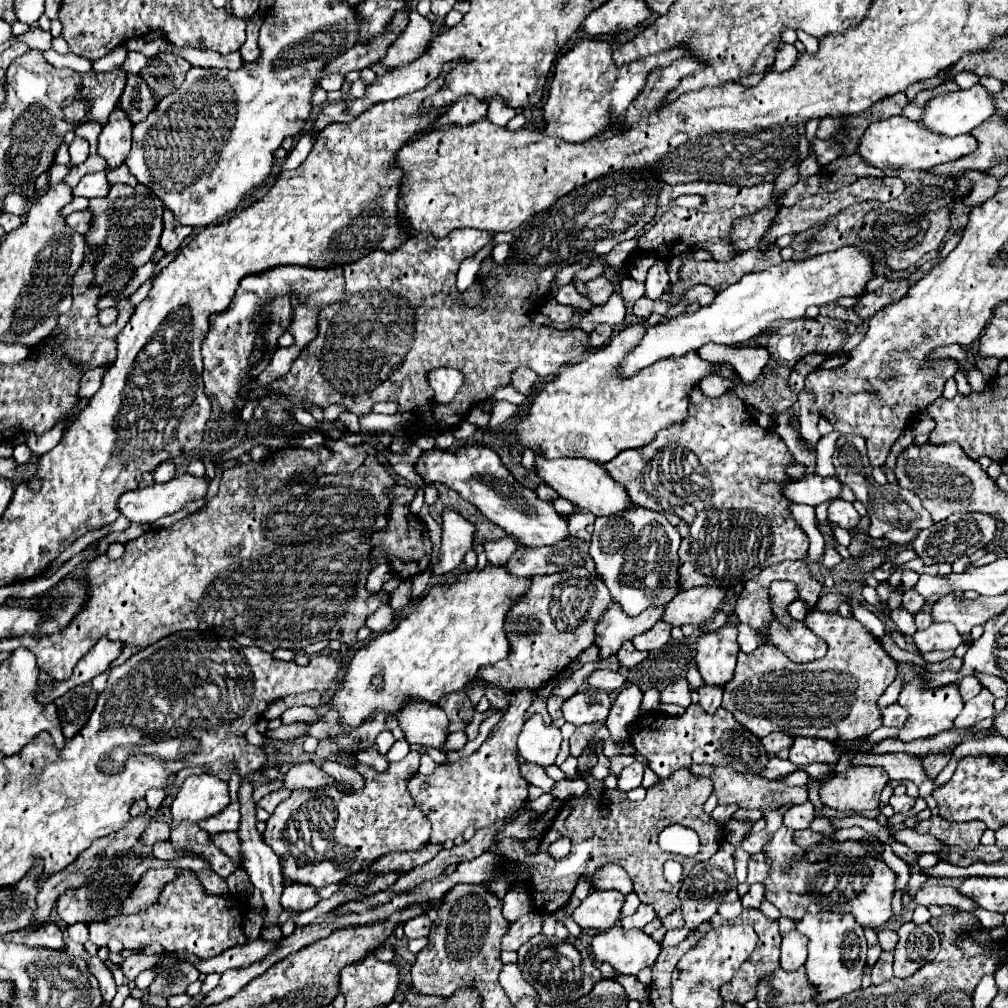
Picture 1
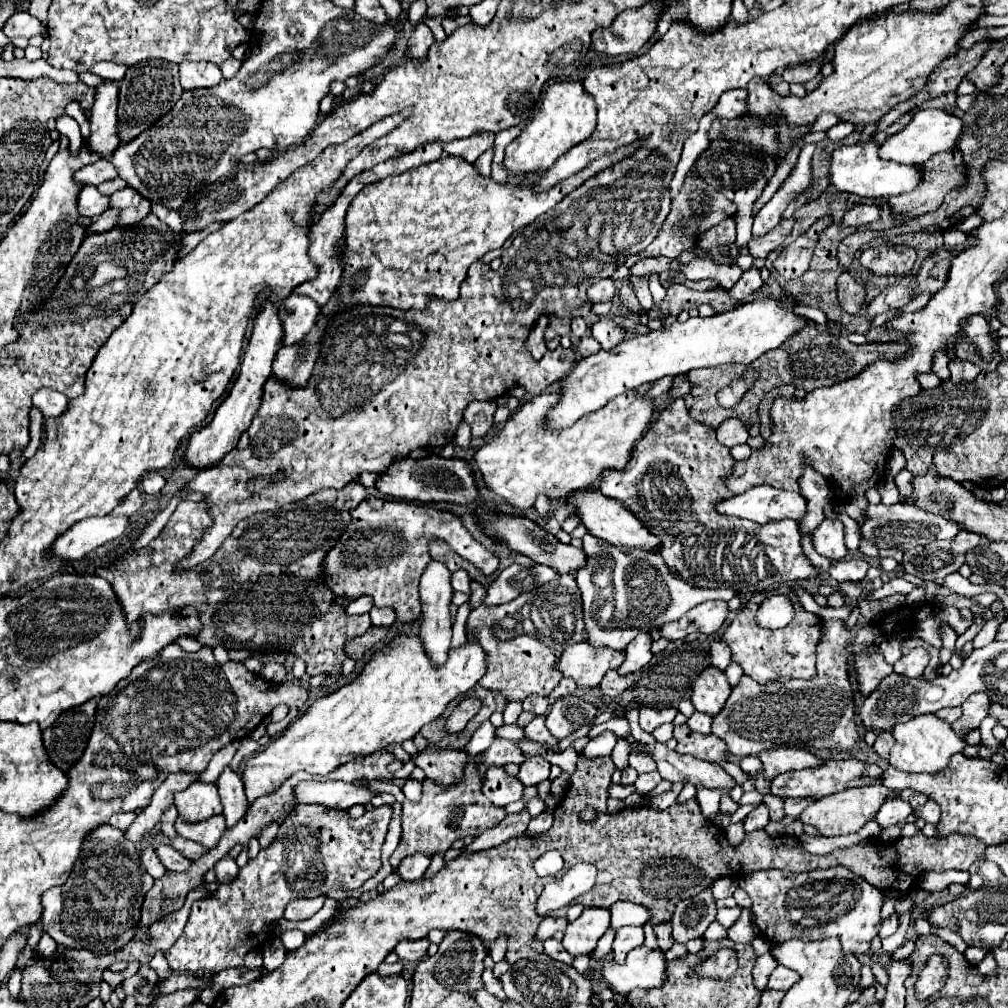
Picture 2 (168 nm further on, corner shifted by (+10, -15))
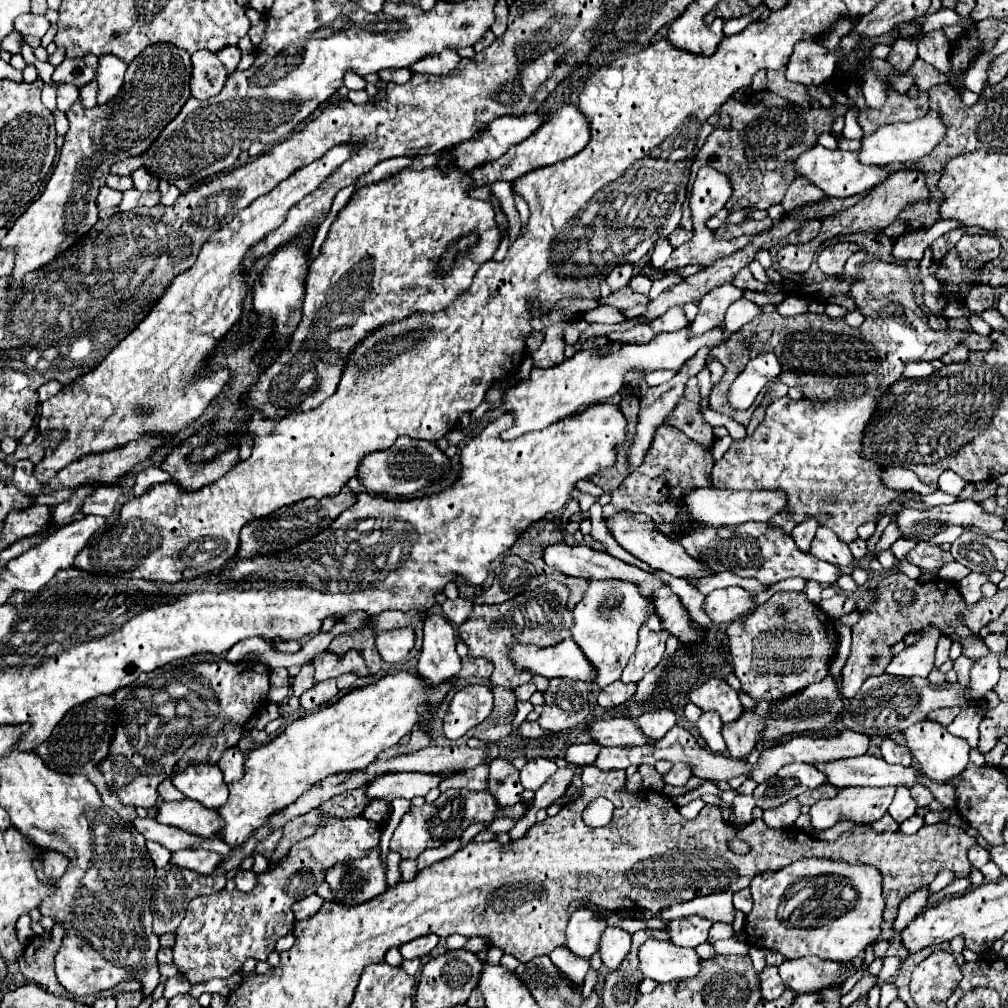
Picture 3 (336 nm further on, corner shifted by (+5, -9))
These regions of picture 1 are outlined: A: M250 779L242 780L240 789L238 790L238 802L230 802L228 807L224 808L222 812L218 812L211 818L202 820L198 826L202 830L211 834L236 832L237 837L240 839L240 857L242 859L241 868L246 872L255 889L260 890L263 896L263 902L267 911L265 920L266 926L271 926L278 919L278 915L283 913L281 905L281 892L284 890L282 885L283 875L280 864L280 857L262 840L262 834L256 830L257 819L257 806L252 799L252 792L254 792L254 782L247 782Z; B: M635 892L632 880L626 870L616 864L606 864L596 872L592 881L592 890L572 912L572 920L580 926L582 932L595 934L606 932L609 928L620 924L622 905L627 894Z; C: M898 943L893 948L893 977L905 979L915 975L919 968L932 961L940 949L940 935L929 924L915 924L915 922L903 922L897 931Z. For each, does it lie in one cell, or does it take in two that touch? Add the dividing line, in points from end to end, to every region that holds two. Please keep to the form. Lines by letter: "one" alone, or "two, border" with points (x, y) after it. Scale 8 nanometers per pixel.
A: two, border (238, 801), (240, 818), (236, 832)
B: two, border (592, 889), (616, 888), (625, 896)
C: one

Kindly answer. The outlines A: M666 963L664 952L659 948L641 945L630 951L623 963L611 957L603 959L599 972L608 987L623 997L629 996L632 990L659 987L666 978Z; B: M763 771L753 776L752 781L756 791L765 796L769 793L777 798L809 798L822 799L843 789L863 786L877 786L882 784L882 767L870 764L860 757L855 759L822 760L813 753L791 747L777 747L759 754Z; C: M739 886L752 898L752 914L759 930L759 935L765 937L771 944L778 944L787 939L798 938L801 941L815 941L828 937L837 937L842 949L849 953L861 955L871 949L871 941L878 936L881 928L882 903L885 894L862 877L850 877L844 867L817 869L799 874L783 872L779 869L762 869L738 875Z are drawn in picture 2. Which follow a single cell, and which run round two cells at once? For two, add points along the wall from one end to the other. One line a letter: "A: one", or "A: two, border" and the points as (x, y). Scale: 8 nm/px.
A: one
B: two, border (823, 761), (817, 765), (786, 770), (777, 774), (770, 781), (770, 792)
C: one

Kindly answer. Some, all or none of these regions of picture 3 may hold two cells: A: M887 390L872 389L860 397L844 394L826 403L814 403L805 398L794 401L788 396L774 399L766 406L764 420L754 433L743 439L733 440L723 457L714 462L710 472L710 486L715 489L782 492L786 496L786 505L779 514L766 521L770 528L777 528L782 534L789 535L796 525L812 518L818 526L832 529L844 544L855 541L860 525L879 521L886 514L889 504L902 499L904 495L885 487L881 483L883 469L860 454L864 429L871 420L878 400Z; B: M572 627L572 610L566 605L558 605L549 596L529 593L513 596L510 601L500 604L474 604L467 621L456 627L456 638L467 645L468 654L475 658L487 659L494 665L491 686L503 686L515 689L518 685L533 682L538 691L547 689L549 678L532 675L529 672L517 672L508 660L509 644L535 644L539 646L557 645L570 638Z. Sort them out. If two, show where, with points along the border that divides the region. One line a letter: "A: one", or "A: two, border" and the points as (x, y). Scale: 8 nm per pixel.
A: one
B: one

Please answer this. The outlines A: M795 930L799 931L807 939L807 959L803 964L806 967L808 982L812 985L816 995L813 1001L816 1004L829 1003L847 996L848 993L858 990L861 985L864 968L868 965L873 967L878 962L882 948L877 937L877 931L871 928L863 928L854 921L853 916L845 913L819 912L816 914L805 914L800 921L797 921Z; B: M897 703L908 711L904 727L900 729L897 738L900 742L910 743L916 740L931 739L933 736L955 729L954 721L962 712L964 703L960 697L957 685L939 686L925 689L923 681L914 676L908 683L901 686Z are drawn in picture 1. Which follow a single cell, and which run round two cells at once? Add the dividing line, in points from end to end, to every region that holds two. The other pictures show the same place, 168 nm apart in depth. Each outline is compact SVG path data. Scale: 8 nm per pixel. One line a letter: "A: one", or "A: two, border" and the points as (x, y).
A: two, border (863, 928), (866, 942), (865, 961), (867, 964)
B: one

